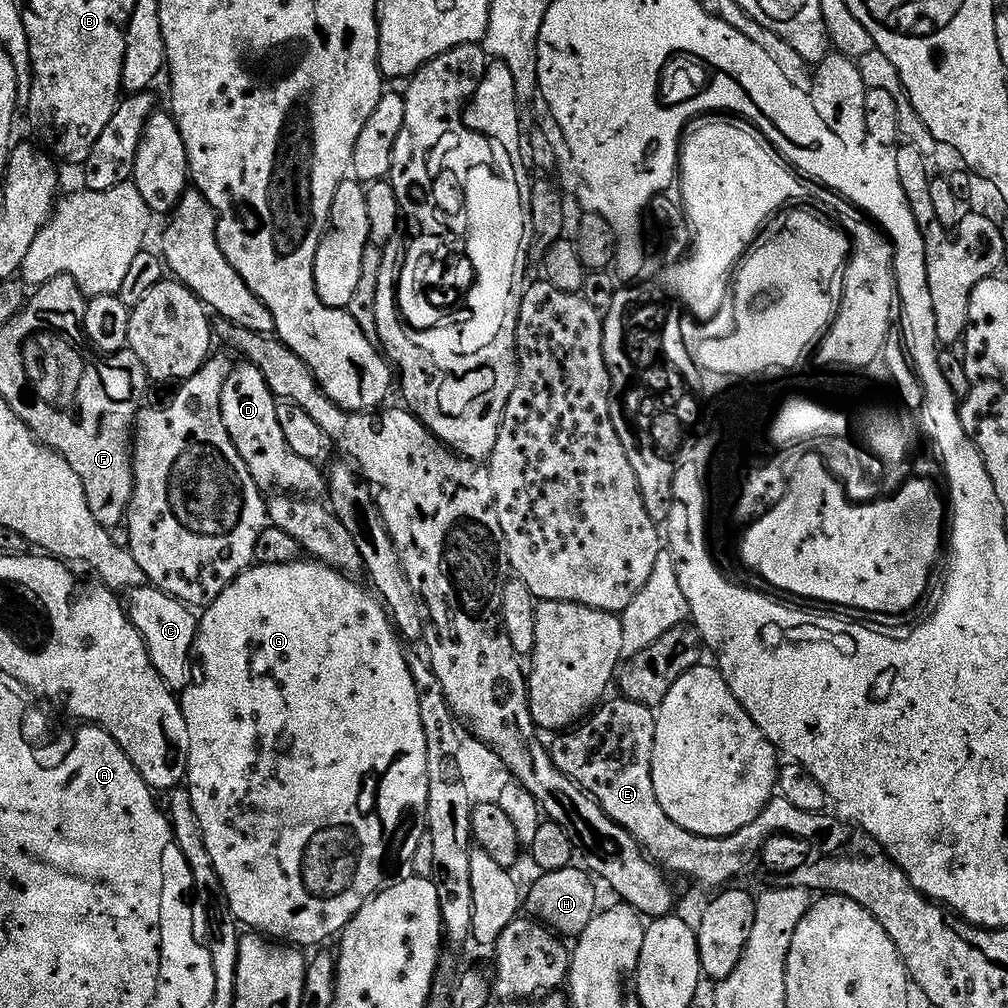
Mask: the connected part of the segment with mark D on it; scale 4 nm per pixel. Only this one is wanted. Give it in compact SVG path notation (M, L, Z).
M240 362L237 368L233 367L229 371L228 380L224 383L222 422L257 487L268 494L291 494L305 498L319 497L326 488L325 473L322 471L321 465L306 462L306 458L302 458L300 455L294 454L294 450L290 450L290 442L286 442L286 434L282 434L282 426L278 426L277 403L266 378L262 378L260 371L252 364Z

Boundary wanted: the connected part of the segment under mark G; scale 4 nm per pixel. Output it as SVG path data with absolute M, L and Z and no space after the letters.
M301 558L289 564L279 564L278 566L256 564L241 573L216 601L203 609L196 629L194 652L198 657L199 667L200 664L204 667L204 684L193 683L185 688L179 697L180 709L186 718L186 730L190 730L190 754L188 755L186 787L190 798L194 802L194 814L198 814L198 822L202 826L202 834L206 838L206 850L210 850L210 862L214 862L214 870L220 879L222 895L228 902L228 909L232 911L233 917L241 925L244 923L248 927L245 929L251 930L256 934L263 934L277 942L287 942L292 946L320 944L323 940L330 939L331 936L333 938L339 937L343 933L345 926L354 918L354 914L358 914L358 909L361 906L366 906L366 902L372 899L376 893L399 885L406 869L411 867L418 844L427 831L428 778L426 735L423 734L422 717L419 714L418 689L415 686L414 678L411 676L411 670L408 668L405 645L396 631L396 626L392 622L388 609L367 587L364 589L360 583L359 579L345 576L343 572L330 567L329 564L322 564L319 560L311 558Z

